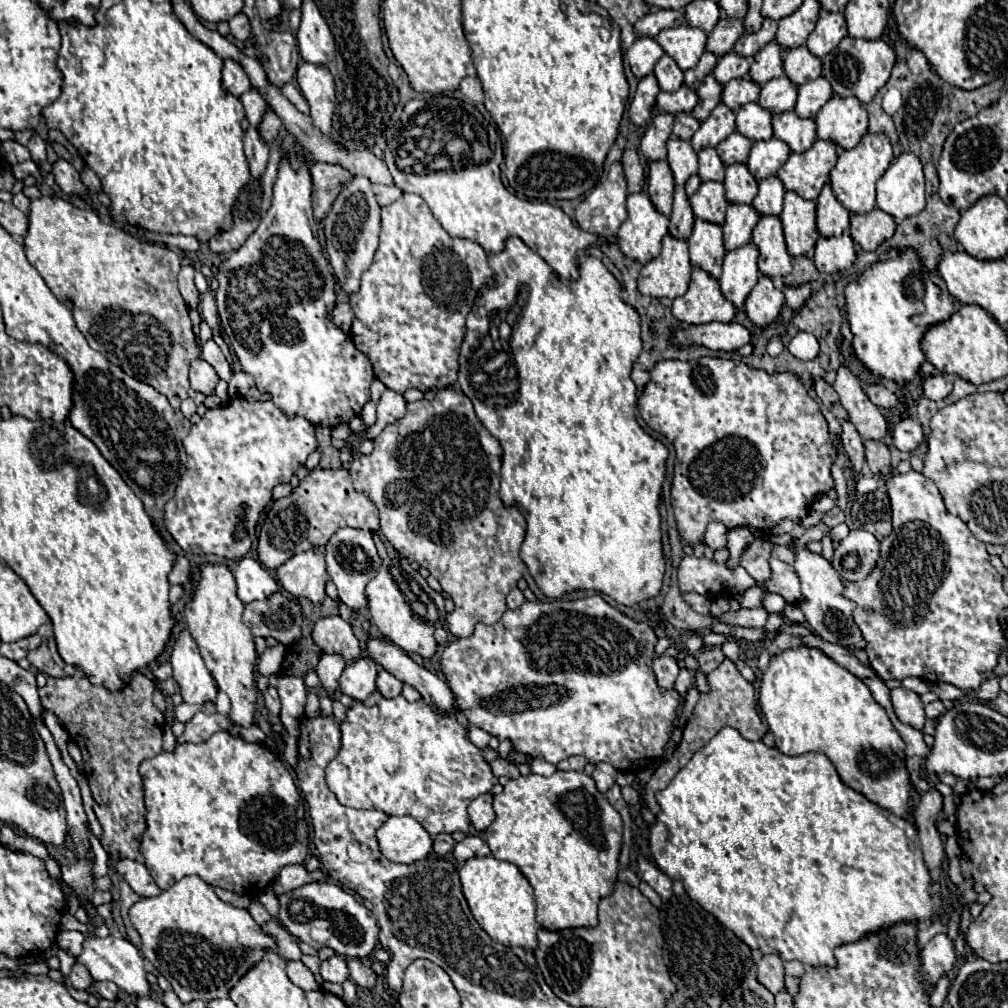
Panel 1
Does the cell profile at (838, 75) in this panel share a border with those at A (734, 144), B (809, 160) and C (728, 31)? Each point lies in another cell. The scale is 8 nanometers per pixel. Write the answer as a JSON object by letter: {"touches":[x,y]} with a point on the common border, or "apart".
{"A":"apart","B":"apart","C":"apart"}

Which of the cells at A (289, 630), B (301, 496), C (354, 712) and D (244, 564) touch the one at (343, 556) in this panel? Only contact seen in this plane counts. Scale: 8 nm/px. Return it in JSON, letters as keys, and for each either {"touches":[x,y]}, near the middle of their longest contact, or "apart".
{"A":"apart","B":{"touches":[349,527]},"C":"apart","D":"apart"}

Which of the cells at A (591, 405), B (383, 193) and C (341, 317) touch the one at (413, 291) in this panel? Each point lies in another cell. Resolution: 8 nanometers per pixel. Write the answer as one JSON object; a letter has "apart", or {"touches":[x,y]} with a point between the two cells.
{"A":{"touches":[490,284]},"B":{"touches":[393,201]},"C":{"touches":[353,315]}}

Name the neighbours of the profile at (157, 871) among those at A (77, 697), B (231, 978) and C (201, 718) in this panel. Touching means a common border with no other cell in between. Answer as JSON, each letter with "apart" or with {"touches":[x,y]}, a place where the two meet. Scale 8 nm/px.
{"A":{"touches":[144,801]},"B":{"touches":[189,875]},"C":{"touches":[206,740]}}

